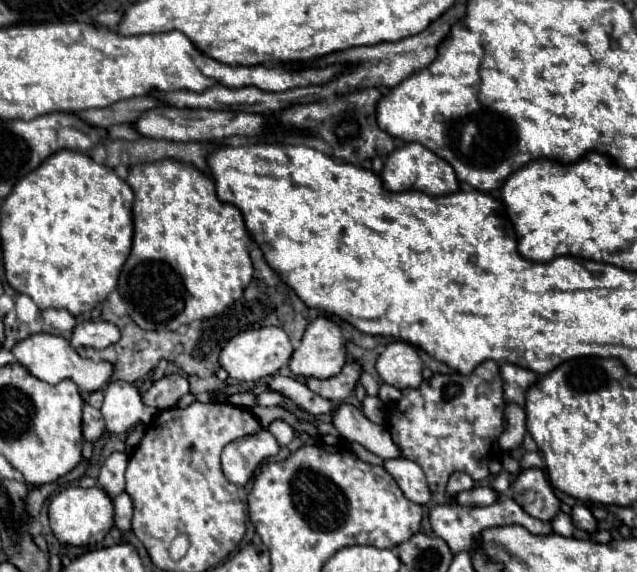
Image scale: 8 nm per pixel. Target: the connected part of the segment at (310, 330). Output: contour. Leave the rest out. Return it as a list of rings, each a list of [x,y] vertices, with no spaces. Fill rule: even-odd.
[[[316,318],[308,324],[302,344],[290,356],[288,368],[294,376],[326,380],[338,374],[346,362],[346,340],[342,330],[326,320]]]

